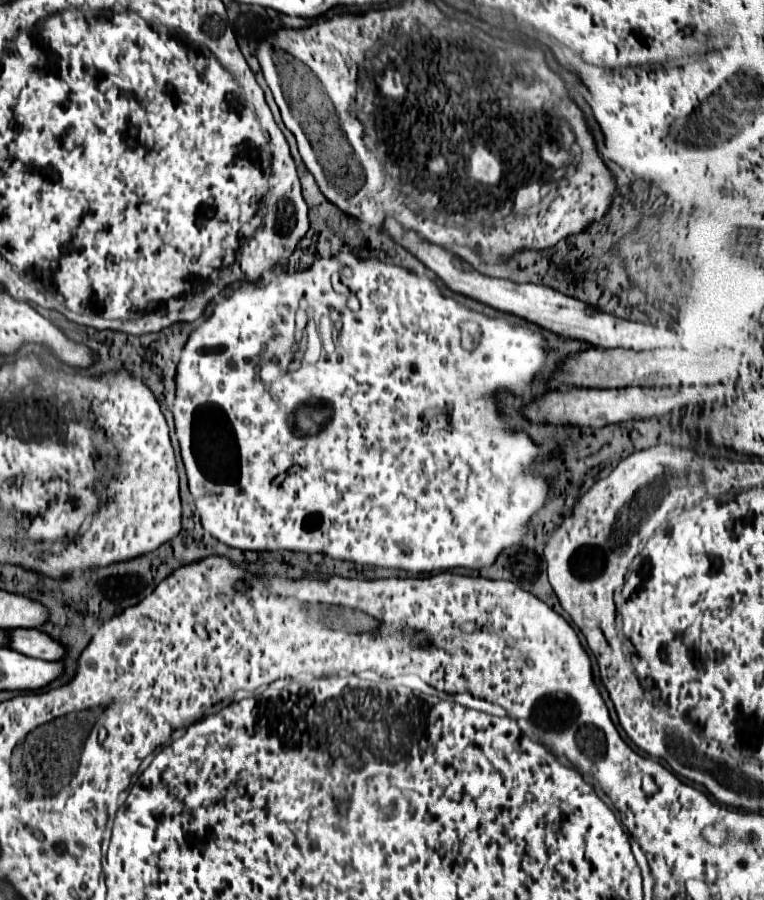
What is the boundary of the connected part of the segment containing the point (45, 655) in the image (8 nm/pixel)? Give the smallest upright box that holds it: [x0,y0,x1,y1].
[3,629,63,661]

